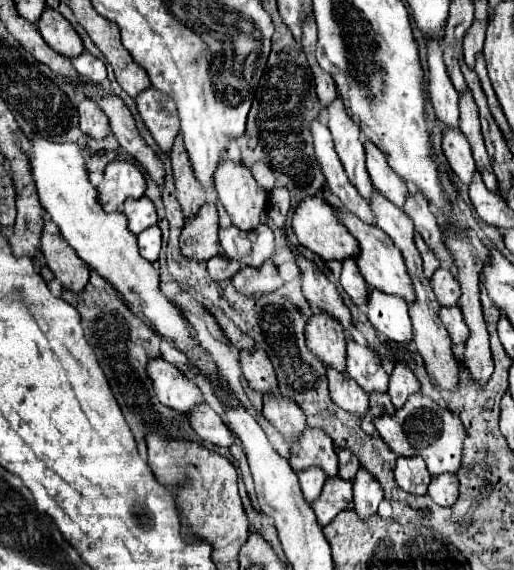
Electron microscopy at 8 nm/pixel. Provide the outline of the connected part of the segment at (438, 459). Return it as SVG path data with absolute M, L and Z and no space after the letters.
M421 393L409 397L407 405L403 405L393 417L381 417L381 421L377 421L377 431L397 455L421 455L433 477L441 473L455 475L461 467L463 441L467 437L467 431L457 415L453 415L449 409L441 409L431 397L425 397Z

